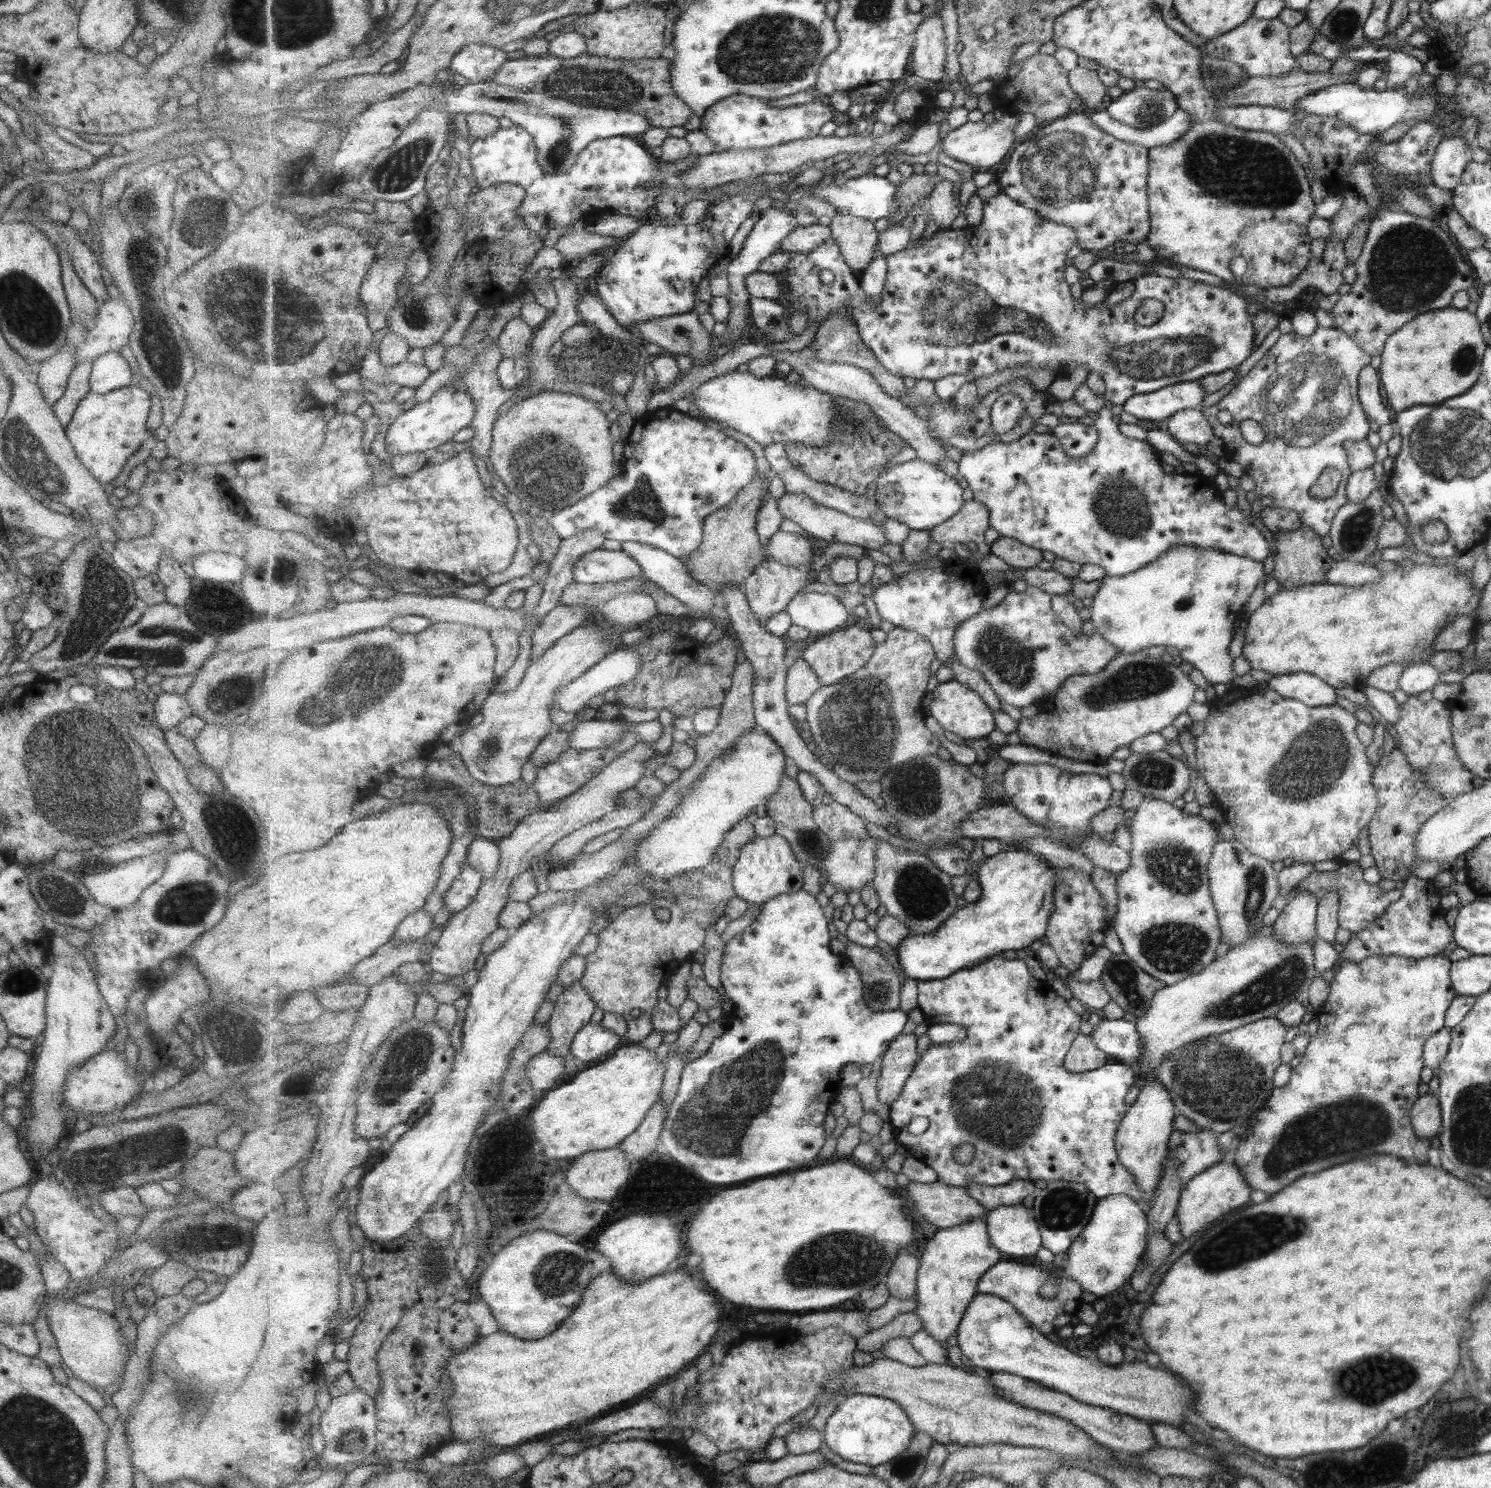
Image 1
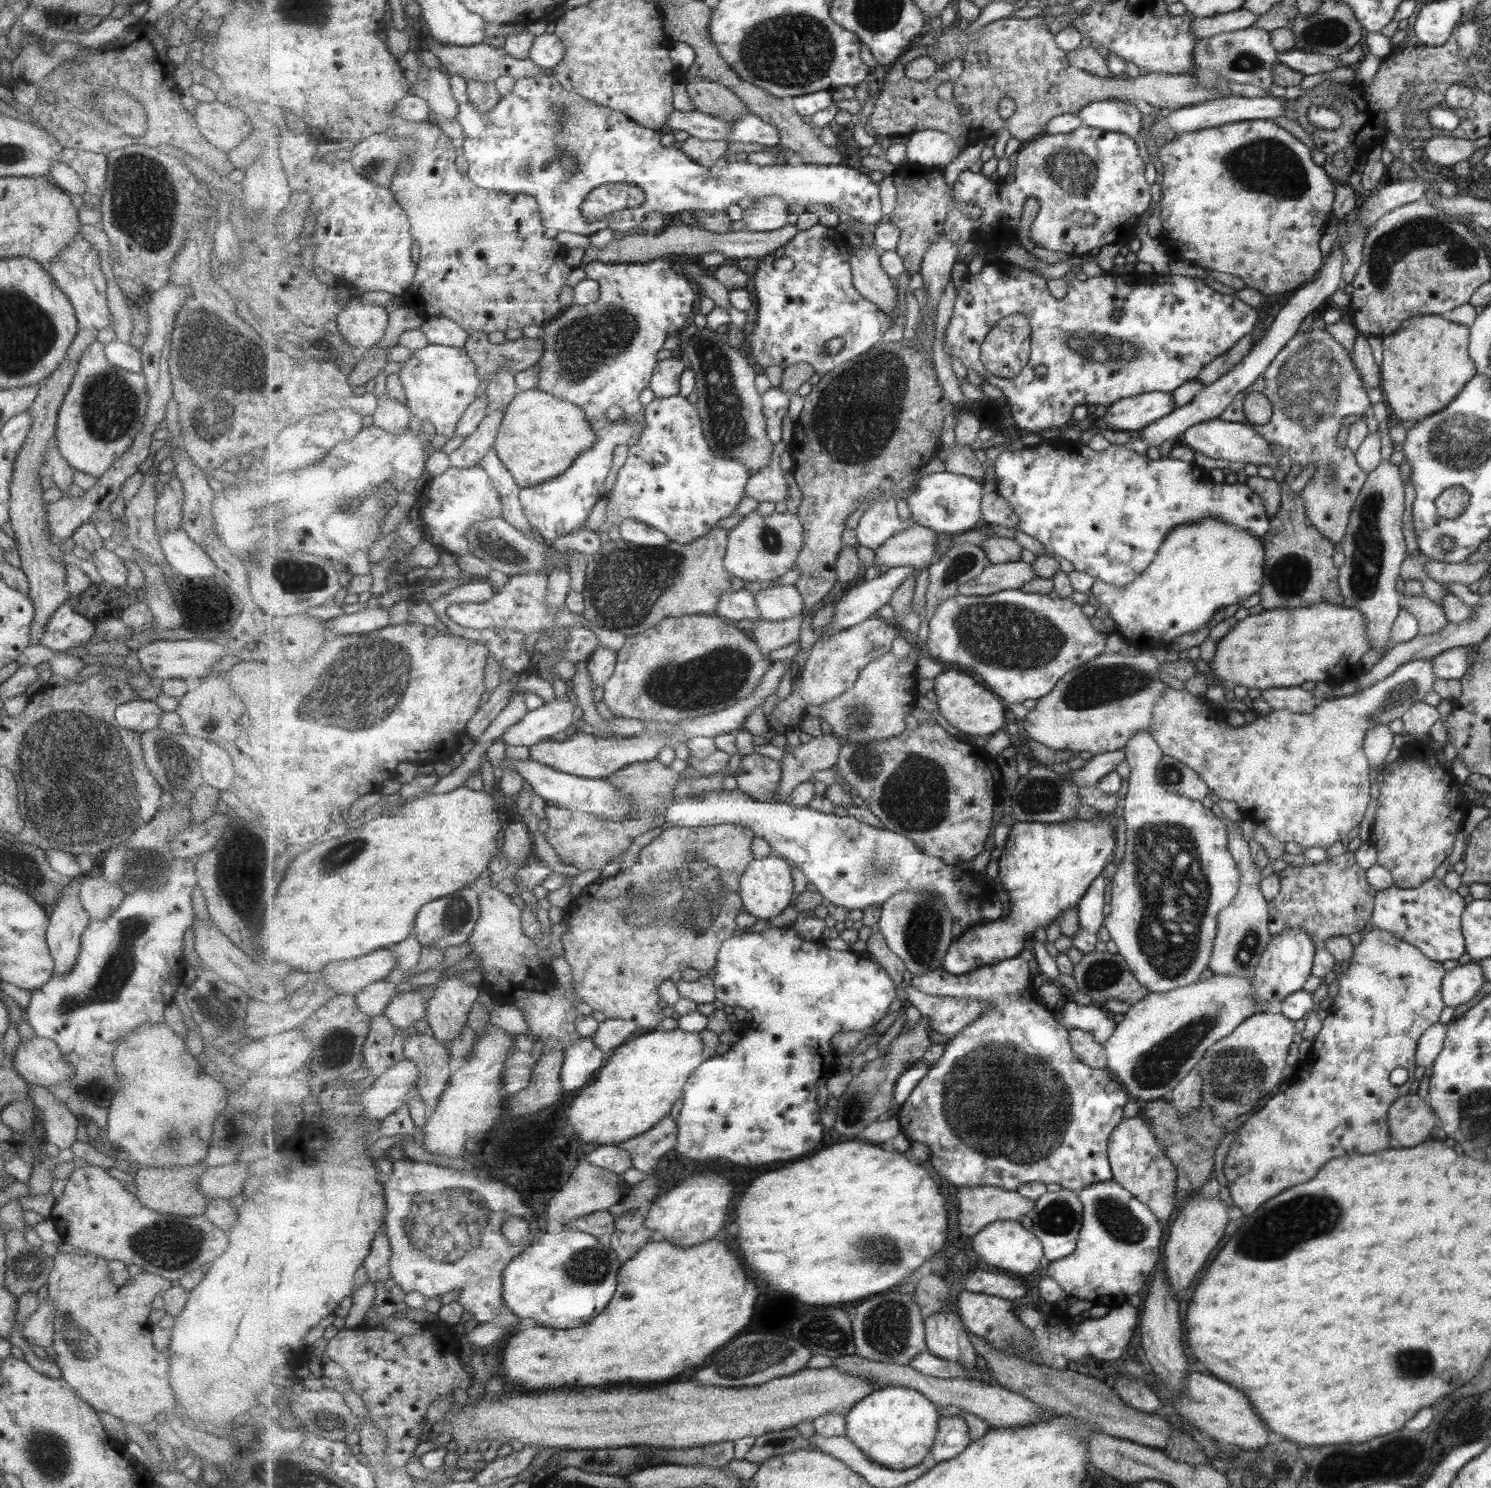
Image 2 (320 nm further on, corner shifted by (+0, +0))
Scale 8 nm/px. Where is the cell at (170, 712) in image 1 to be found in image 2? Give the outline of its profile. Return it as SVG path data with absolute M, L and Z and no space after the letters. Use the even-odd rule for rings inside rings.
M131 700L115 707L114 717L116 723L127 730L143 732L157 727L161 709L150 700Z

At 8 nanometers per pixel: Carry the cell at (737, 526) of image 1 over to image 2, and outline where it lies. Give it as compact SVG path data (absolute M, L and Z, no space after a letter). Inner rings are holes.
M713 528L709 534L691 544L677 544L672 541L665 547L642 548L622 538L616 541L606 540L598 554L583 554L587 578L581 596L585 598L589 622L611 631L619 631L629 637L656 628L667 618L718 615L720 596L743 590L745 586L744 581L733 577L733 574L725 569L728 538L729 530Z

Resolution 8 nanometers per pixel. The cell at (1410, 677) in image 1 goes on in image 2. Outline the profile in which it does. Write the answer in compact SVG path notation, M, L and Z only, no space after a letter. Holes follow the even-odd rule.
M1453 647L1431 658L1434 666L1433 680L1460 680L1471 667L1467 647Z

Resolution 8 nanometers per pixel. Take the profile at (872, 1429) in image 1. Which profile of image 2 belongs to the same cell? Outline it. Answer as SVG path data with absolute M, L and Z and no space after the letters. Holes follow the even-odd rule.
M885 1387L873 1391L861 1402L858 1402L846 1416L848 1433L846 1434L853 1443L873 1461L881 1466L893 1470L907 1470L919 1466L931 1453L936 1444L937 1435L940 1433L940 1408L921 1391L909 1387Z

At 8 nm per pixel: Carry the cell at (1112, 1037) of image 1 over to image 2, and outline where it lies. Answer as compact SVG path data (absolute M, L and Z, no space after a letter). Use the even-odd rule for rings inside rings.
M1070 1000L1062 1008L1062 1019L1069 1030L1077 1029L1091 1034L1092 1038L1104 1044L1112 1036L1116 1025L1113 1020L1107 1018L1104 1009L1100 1005L1077 1005Z

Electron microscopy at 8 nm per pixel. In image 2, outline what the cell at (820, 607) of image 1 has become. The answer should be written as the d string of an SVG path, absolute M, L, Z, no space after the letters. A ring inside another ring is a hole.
M766 585L754 599L761 619L767 622L785 621L804 614L803 598L794 585Z

